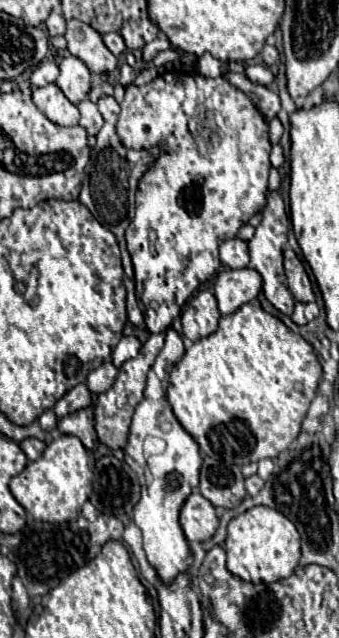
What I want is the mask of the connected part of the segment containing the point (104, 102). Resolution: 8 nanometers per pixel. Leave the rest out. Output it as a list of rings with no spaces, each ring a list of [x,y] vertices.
[[[103,96],[99,98],[99,112],[105,118],[105,126],[101,128],[101,132],[97,134],[97,144],[91,150],[91,160],[87,166],[87,176],[83,182],[83,190],[81,190],[81,204],[85,204],[89,208],[89,212],[95,216],[95,220],[99,220],[101,224],[109,226],[107,230],[111,230],[115,234],[121,251],[121,260],[123,270],[125,270],[125,278],[123,284],[127,288],[127,314],[133,326],[137,326],[139,330],[147,332],[145,322],[143,322],[143,314],[139,310],[137,298],[135,298],[135,278],[133,278],[133,264],[129,258],[129,252],[125,250],[125,230],[129,228],[133,216],[135,216],[135,192],[137,192],[137,184],[139,184],[139,176],[143,176],[143,172],[147,170],[147,166],[151,164],[151,160],[155,156],[159,156],[157,148],[151,148],[149,152],[135,152],[125,148],[119,140],[117,140],[117,132],[115,132],[115,124],[117,124],[117,116],[119,116],[119,104],[115,102],[113,96]]]

